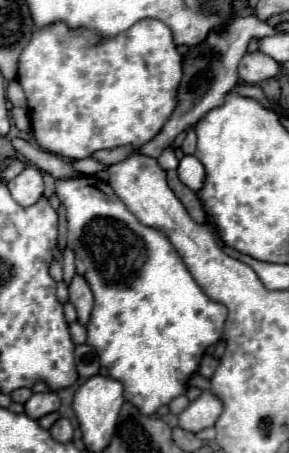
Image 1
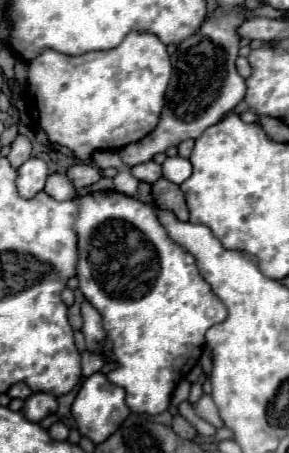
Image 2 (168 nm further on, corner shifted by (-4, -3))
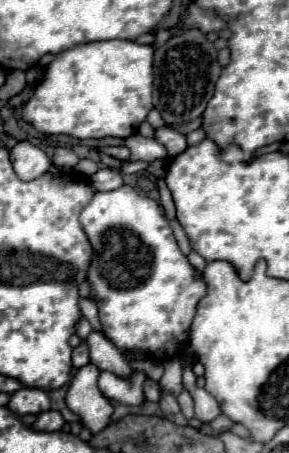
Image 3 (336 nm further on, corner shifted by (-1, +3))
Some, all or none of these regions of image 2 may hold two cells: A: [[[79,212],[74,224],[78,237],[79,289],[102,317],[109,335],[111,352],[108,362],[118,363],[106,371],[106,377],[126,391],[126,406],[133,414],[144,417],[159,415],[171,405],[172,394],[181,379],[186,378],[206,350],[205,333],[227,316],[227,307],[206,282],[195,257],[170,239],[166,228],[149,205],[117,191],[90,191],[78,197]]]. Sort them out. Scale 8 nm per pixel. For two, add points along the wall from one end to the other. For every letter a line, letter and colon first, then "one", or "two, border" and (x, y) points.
A: one

